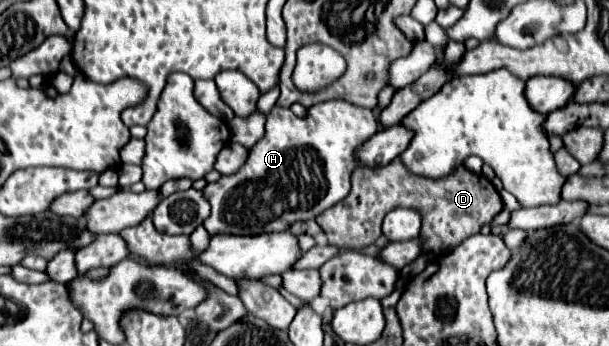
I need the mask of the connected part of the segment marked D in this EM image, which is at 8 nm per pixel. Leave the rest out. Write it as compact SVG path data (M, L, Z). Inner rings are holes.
M399 160L385 168L357 168L351 174L353 188L345 200L319 214L315 220L329 238L329 244L341 250L361 250L381 236L383 216L393 208L411 208L421 214L421 238L425 240L425 254L445 256L461 240L481 232L503 210L503 200L495 186L481 174L469 172L465 166L457 168L445 180L425 180L409 176Z

